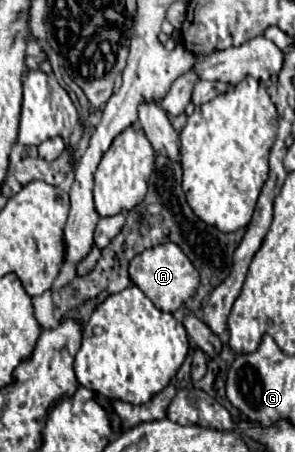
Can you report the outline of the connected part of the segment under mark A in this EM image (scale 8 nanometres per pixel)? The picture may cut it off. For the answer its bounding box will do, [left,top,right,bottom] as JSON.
[130,243,200,313]

